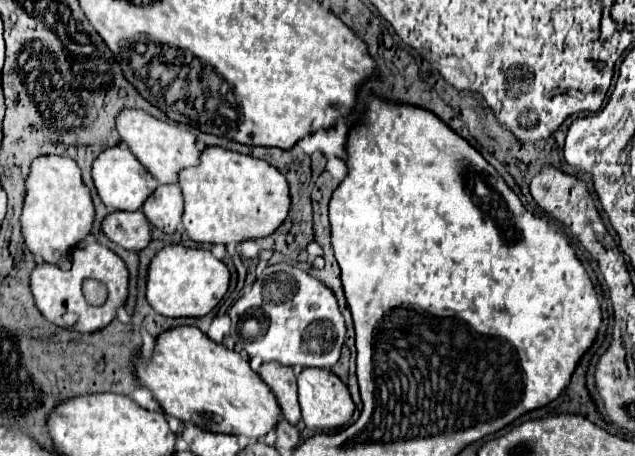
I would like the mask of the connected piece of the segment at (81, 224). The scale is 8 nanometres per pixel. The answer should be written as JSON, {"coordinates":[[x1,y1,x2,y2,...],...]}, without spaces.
{"coordinates":[[42,156,34,160,26,180,26,200,22,210,22,232,26,246,40,260,70,268,70,250,74,250,90,232,94,224,94,204,88,186,82,182,80,168,70,158]]}

